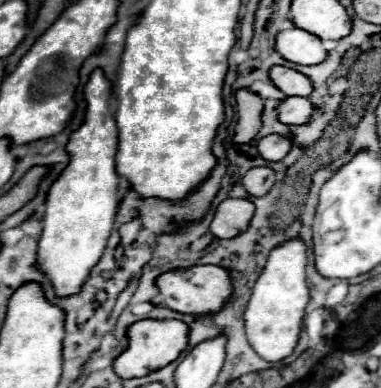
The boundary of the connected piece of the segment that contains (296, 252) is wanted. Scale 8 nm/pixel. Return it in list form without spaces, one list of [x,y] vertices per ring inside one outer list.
[[[299,240],[277,246],[263,268],[263,274],[253,286],[251,300],[245,310],[245,334],[253,350],[267,362],[281,362],[291,356],[301,334],[303,314],[309,300],[309,288],[305,280],[305,244]]]

